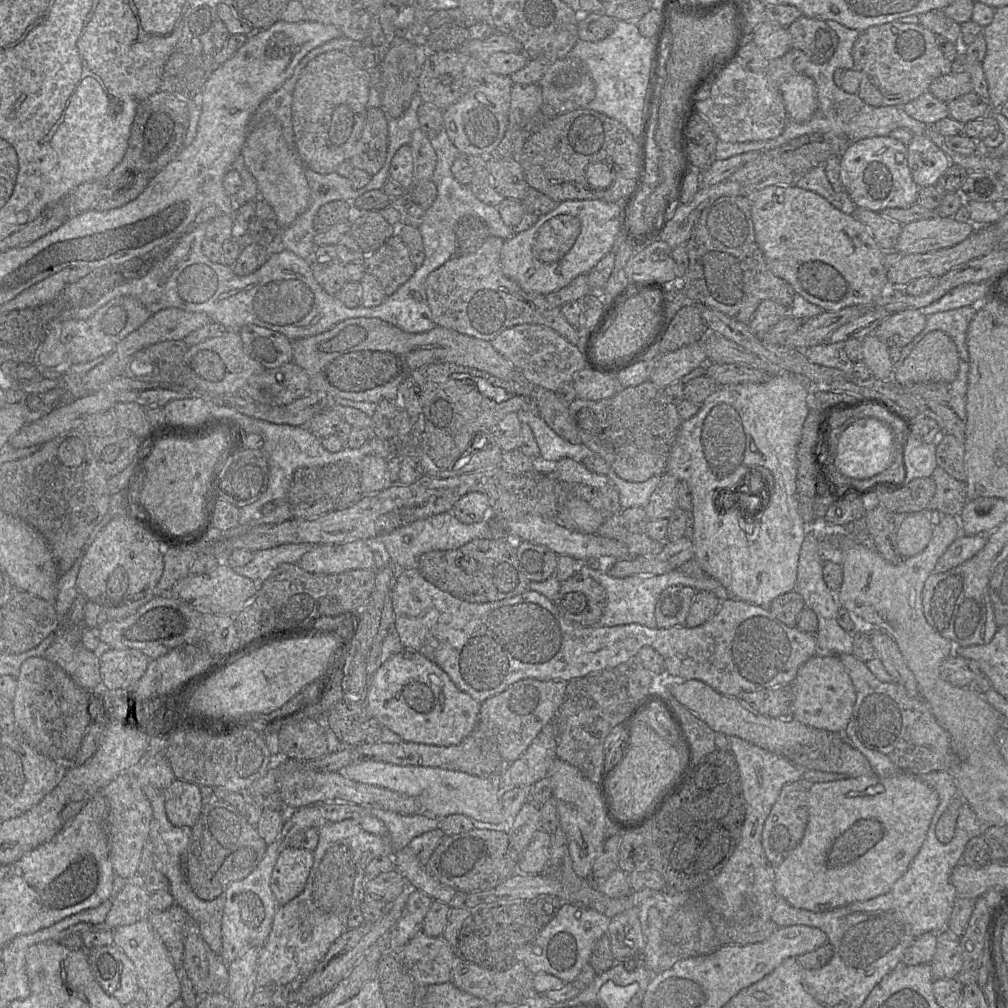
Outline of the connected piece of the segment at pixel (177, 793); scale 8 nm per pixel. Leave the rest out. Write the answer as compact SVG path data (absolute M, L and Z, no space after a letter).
M175 778L163 794L165 812L171 824L192 827L204 806L199 785Z

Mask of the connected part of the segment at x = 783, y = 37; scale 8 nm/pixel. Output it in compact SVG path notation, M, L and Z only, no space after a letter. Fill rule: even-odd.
M763 21L757 27L751 39L762 55L770 61L784 56L793 48L788 27L782 27L768 21Z

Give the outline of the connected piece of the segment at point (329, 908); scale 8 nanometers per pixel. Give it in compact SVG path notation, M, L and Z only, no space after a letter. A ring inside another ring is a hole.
M364 807L370 814L381 820L388 829L388 839L364 830L355 820L345 819L339 822L325 822L319 828L319 841L313 851L314 862L303 891L284 905L279 905L266 942L258 948L257 988L263 986L285 986L301 983L315 970L325 957L331 945L348 929L347 920L351 910L359 906L366 882L366 867L369 862L382 855L392 856L406 847L412 839L440 827L437 817L426 813L402 815L377 807Z

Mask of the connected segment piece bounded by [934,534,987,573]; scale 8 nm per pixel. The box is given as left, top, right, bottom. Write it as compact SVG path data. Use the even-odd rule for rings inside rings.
M960 534L938 559L934 573L947 572L976 555L987 543L980 535Z

